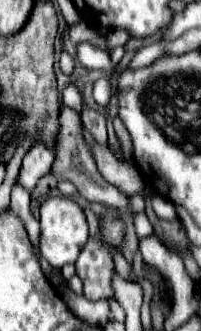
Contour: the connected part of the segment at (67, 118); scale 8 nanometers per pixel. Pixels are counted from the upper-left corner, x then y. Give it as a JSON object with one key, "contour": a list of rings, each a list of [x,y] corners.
{"contour":[[[64,107],[59,119],[60,131],[52,171],[50,171],[50,175],[44,175],[44,177],[38,181],[38,187],[30,193],[30,197],[32,197],[32,199],[38,199],[40,195],[50,193],[52,189],[56,189],[58,181],[72,181],[72,183],[76,185],[78,193],[80,193],[84,199],[88,199],[88,201],[92,201],[92,203],[104,203],[104,205],[108,205],[108,207],[116,207],[116,209],[128,213],[130,217],[134,217],[136,213],[134,213],[132,207],[130,207],[128,195],[122,193],[118,187],[110,185],[110,183],[100,175],[100,171],[96,169],[96,163],[94,163],[94,159],[92,159],[92,153],[88,151],[88,147],[84,145],[84,139],[82,139],[82,121],[80,121],[80,115],[74,113],[72,109]]]}

